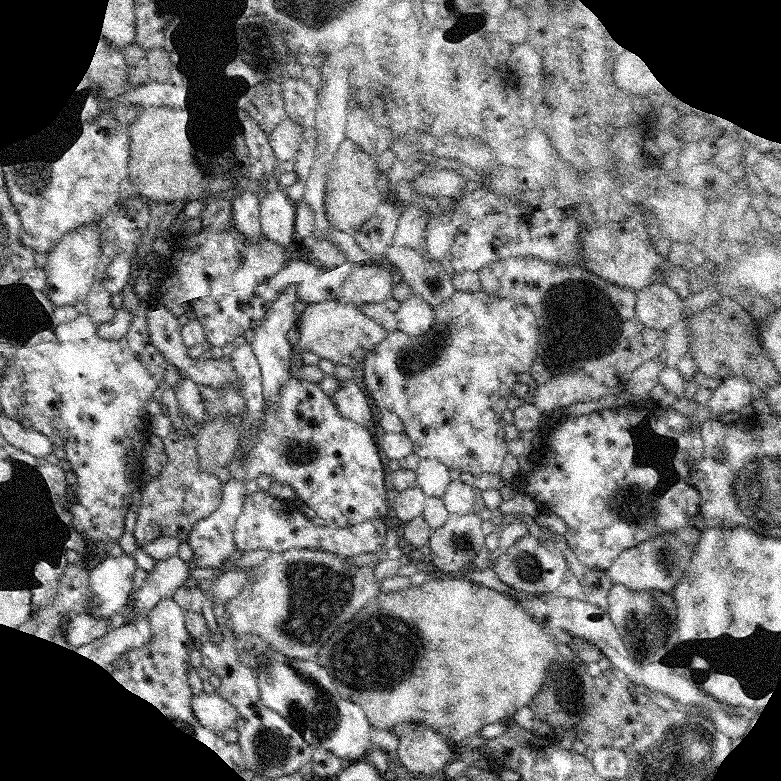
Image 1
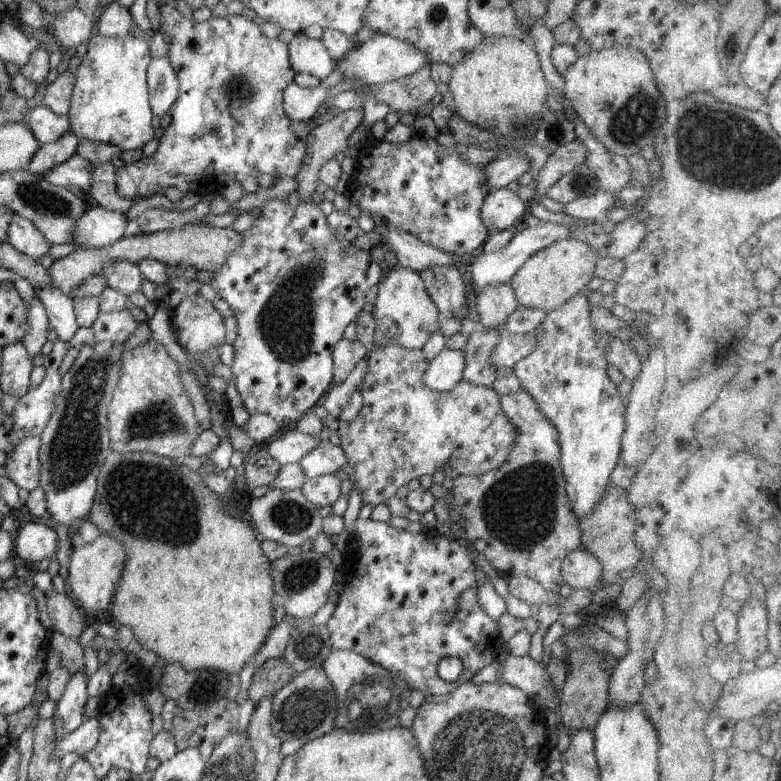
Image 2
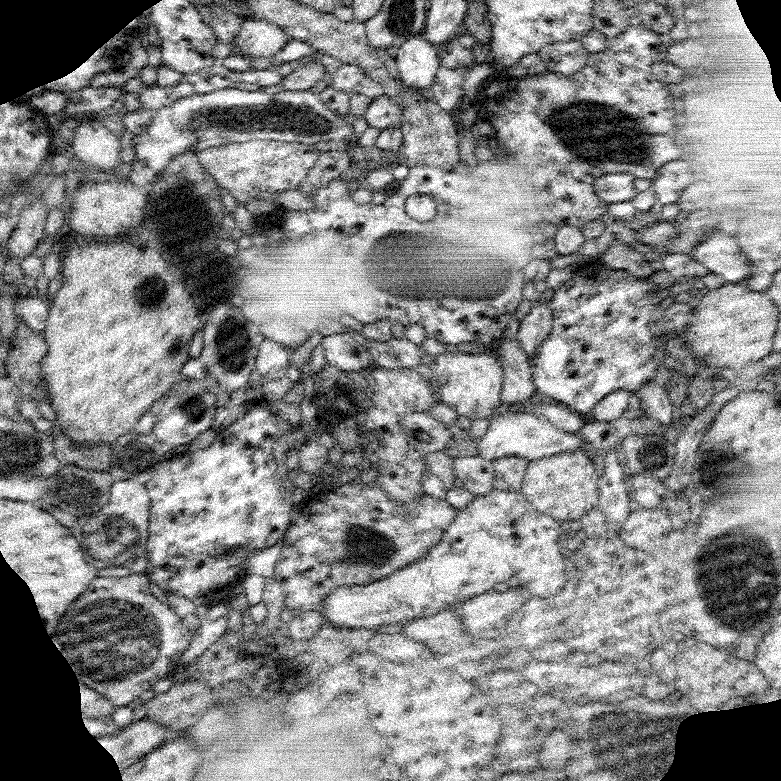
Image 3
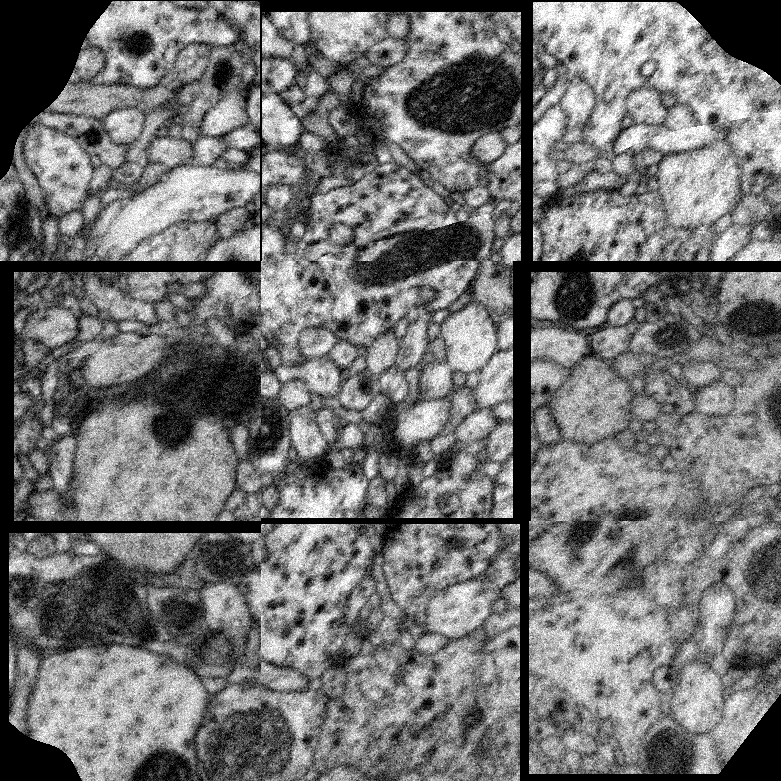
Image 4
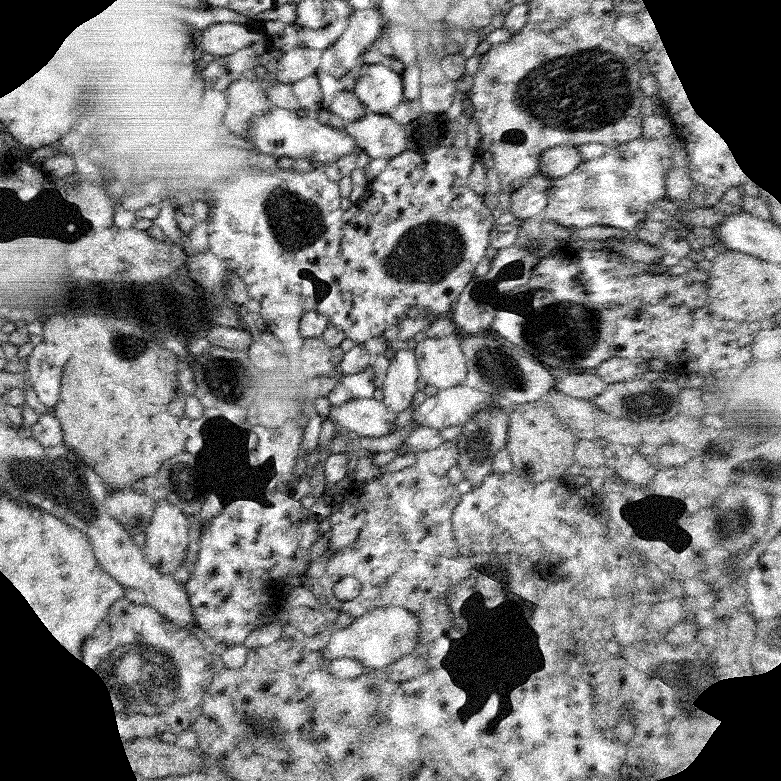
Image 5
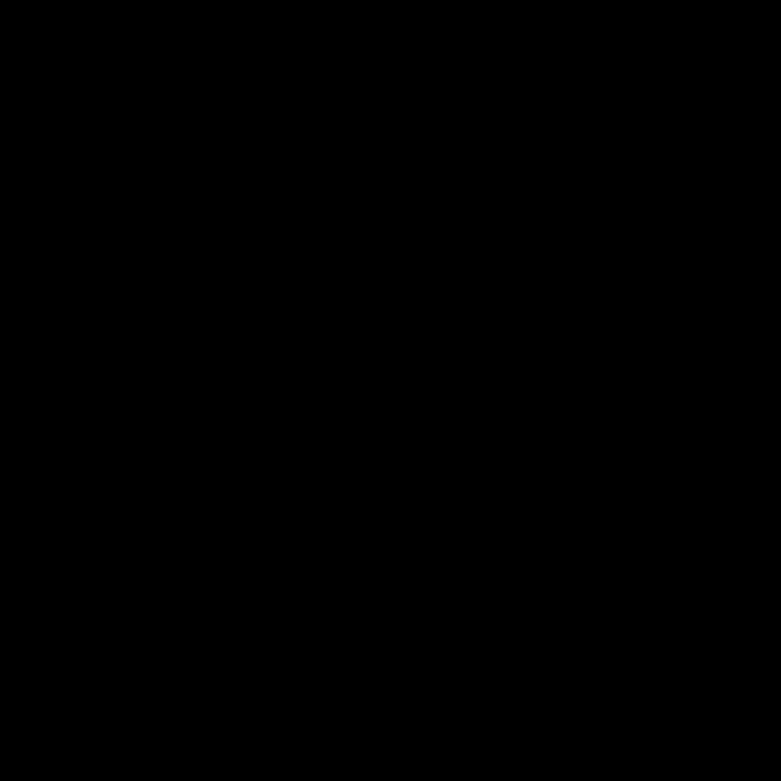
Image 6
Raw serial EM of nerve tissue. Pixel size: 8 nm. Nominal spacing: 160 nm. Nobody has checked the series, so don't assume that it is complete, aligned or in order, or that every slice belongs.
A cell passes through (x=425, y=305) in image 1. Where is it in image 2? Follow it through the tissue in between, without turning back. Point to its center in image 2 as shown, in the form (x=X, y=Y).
(x=445, y=371)

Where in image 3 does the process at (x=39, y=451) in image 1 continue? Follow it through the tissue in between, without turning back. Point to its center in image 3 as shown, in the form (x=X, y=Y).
(x=563, y=59)

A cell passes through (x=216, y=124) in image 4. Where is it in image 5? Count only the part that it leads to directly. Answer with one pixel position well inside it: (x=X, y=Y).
(x=341, y=59)

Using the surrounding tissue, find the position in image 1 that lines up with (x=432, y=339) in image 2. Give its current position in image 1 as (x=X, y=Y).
(x=384, y=325)

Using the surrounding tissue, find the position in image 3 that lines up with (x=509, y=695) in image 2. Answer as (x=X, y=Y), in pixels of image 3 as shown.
(x=175, y=636)

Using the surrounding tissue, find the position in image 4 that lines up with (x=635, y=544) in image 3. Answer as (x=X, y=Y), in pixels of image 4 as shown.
(x=703, y=417)

